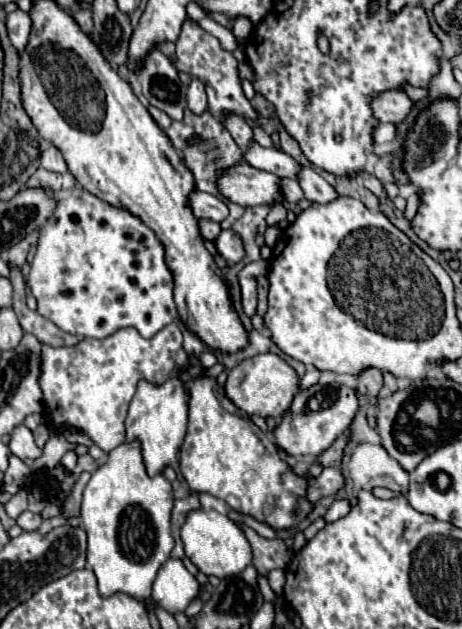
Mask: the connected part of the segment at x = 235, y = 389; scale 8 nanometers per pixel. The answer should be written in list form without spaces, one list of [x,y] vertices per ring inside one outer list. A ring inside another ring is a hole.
[[[264,353],[250,359],[244,359],[238,363],[230,373],[228,381],[224,385],[224,391],[236,407],[240,407],[248,415],[260,415],[260,417],[282,417],[288,413],[288,407],[292,405],[292,399],[300,393],[300,377],[296,371],[278,355]]]

